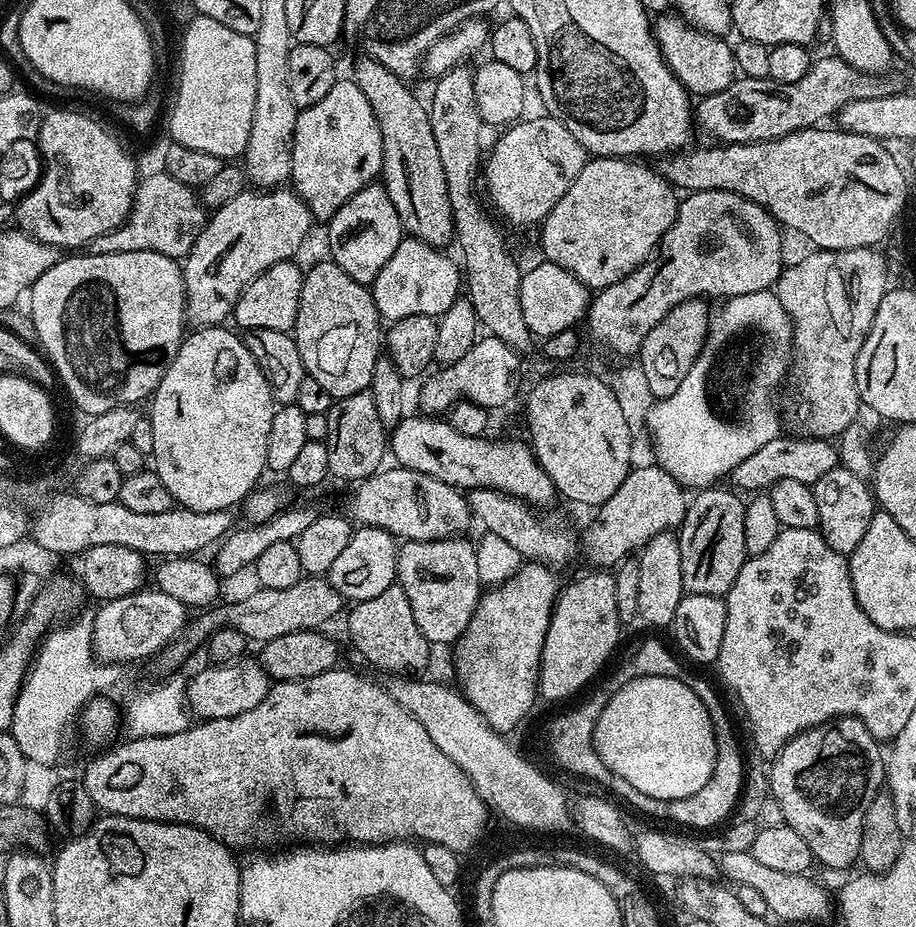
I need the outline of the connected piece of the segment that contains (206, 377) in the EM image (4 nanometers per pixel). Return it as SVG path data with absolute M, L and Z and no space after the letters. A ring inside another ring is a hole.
M200 326L189 331L180 341L180 349L176 351L176 356L170 362L162 382L150 397L150 405L152 404L150 419L154 426L154 450L150 457L151 463L156 463L153 464L154 470L158 474L158 478L162 478L166 490L170 490L173 501L179 507L189 508L195 512L222 512L235 509L235 504L237 507L261 483L260 475L265 475L268 467L266 462L266 437L270 435L270 422L274 422L274 414L278 405L270 394L270 386L266 382L258 362L254 362L254 354L250 354L250 350L246 350L243 339L231 327L229 328L228 326Z

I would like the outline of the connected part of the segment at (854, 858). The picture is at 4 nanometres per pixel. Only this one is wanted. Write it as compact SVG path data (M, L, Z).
M838 716L835 720L827 720L825 724L814 726L810 730L800 732L790 742L786 742L786 746L778 755L771 761L772 764L772 792L771 799L778 802L778 806L782 806L782 814L784 815L784 823L789 824L794 830L798 830L798 834L802 834L802 839L806 841L806 846L810 846L810 854L813 861L817 865L822 864L825 869L851 869L851 864L854 865L859 861L859 851L862 841L862 826L863 819L866 816L867 807L870 806L871 800L876 794L885 787L886 784L886 756L882 751L881 741L874 738L874 734L870 734L870 730L864 725L861 720L853 716Z

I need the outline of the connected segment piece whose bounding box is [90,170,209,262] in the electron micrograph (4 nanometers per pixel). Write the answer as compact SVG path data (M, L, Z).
M163 170L152 172L149 176L139 177L136 193L132 199L132 209L128 219L113 232L94 238L90 245L95 254L114 254L115 252L153 252L166 254L177 262L183 261L194 246L198 234L202 234L208 223L209 213L197 189L170 178Z

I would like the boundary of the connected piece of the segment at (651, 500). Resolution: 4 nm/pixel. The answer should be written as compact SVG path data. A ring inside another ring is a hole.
M649 462L639 468L633 467L626 474L622 486L606 498L606 502L599 505L596 521L582 532L582 556L592 563L591 567L596 570L612 570L617 567L625 558L631 557L633 553L644 547L654 538L663 532L670 532L679 529L684 523L684 515L688 513L689 497L686 495L686 489L683 484L677 482L666 469L660 467L655 462Z

